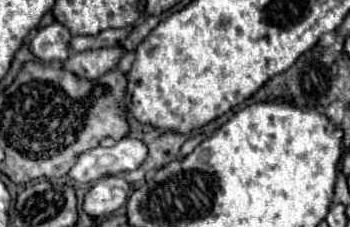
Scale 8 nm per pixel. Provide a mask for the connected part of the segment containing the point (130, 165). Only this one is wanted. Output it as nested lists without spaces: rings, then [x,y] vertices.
[[[122,138],[112,148],[96,146],[84,152],[70,170],[70,178],[76,182],[94,182],[102,176],[136,170],[148,156],[148,148],[142,140]]]

